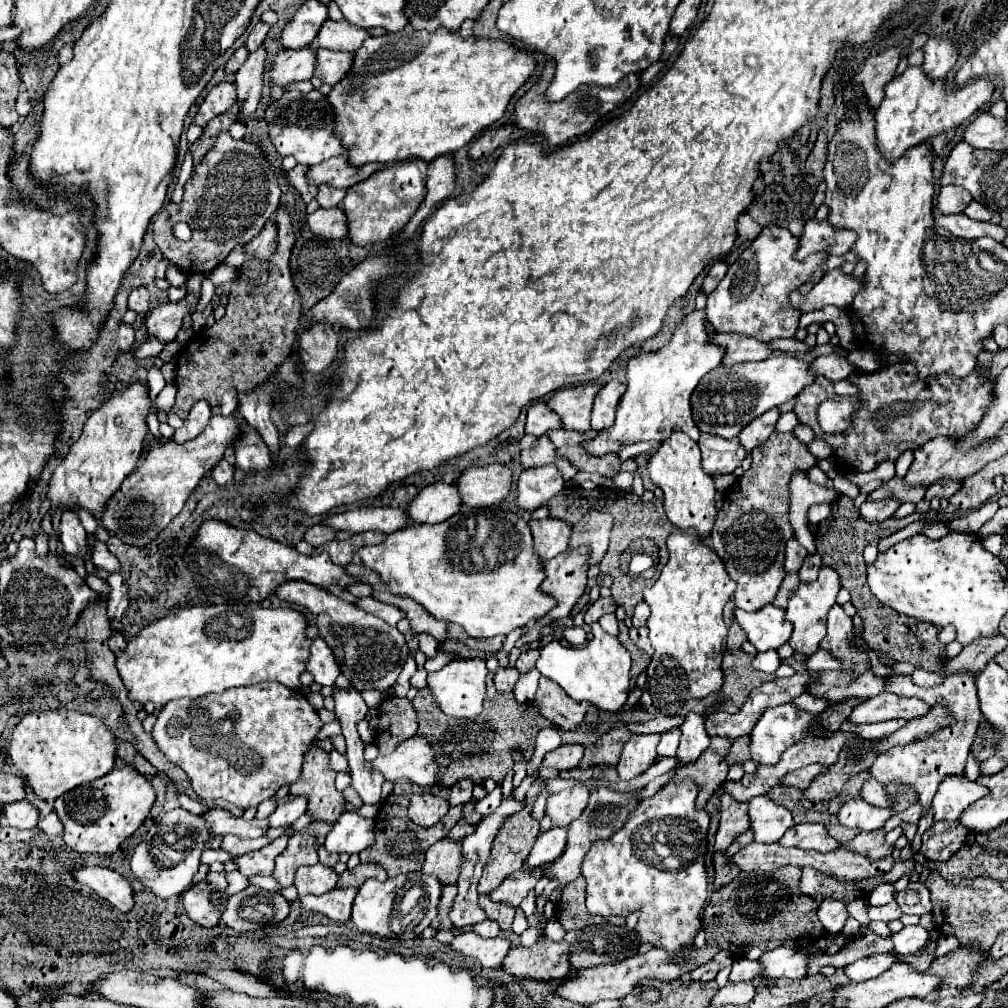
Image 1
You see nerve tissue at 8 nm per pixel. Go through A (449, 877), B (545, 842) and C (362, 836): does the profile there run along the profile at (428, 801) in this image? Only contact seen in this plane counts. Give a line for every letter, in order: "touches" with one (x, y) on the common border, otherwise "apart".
A: apart
B: apart
C: apart

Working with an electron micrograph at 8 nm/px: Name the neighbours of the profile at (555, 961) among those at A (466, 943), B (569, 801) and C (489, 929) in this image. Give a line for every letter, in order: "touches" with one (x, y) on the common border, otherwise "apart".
A: touches (504, 957)
B: apart
C: apart

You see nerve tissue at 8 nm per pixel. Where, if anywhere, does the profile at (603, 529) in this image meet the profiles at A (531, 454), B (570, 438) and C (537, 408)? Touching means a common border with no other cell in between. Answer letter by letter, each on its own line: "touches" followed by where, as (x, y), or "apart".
A: apart
B: apart
C: apart

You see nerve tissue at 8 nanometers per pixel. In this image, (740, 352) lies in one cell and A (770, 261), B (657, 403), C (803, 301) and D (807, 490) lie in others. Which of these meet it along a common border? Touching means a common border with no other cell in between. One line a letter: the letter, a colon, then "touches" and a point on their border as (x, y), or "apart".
A: touches (743, 334)
B: touches (717, 345)
C: apart
D: apart

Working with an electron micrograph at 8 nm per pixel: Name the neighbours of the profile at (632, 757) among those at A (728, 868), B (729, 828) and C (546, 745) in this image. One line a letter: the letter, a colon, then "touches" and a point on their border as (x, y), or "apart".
A: apart
B: apart
C: apart

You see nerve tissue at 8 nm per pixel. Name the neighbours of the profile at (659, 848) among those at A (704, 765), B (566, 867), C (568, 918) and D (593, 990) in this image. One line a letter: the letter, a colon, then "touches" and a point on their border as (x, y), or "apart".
A: touches (697, 790)
B: touches (607, 838)
C: touches (585, 895)
D: touches (671, 953)

